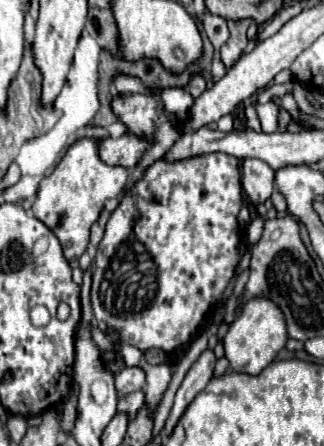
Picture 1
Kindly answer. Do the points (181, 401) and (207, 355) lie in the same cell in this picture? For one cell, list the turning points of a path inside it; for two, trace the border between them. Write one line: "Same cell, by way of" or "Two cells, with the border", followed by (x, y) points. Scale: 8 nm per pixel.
Same cell, by way of (181, 394)

